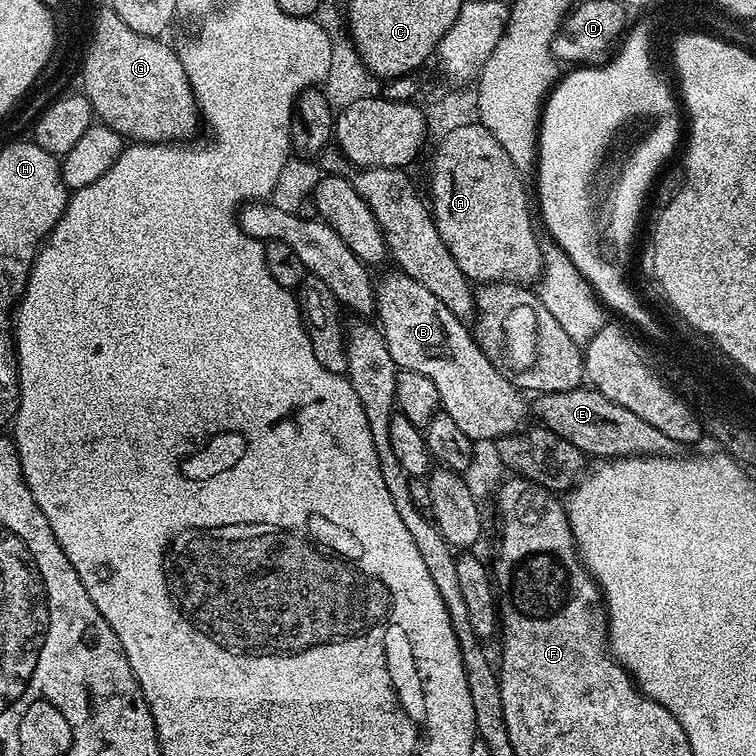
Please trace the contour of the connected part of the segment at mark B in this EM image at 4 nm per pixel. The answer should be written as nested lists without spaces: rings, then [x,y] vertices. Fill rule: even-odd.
[[[391,270],[384,277],[379,277],[376,284],[376,310],[375,315],[380,316],[378,327],[386,338],[386,346],[390,350],[390,358],[394,358],[397,369],[409,368],[418,374],[423,374],[434,382],[438,389],[438,398],[443,412],[450,414],[454,422],[474,442],[489,440],[495,442],[506,435],[516,433],[525,427],[524,419],[530,416],[530,404],[525,393],[515,388],[507,378],[482,354],[482,350],[476,344],[476,338],[472,335],[469,325],[460,320],[426,286],[414,282],[405,272]]]

